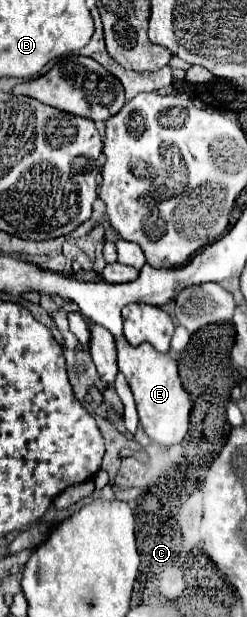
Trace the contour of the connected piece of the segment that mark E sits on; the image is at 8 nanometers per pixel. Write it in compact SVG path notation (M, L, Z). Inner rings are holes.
M122 335L114 337L114 343L116 343L116 355L118 355L116 357L118 369L124 373L132 389L136 409L140 415L140 425L144 427L146 435L158 445L180 443L186 437L190 427L188 417L190 417L192 401L180 383L176 361L168 353L158 353L148 343L132 347Z

